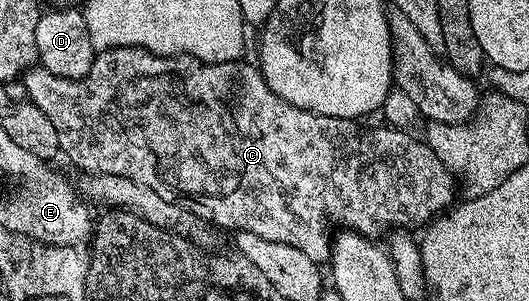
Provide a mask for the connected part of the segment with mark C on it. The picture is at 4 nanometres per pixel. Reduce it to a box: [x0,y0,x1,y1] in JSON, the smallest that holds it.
[21,45,457,263]

